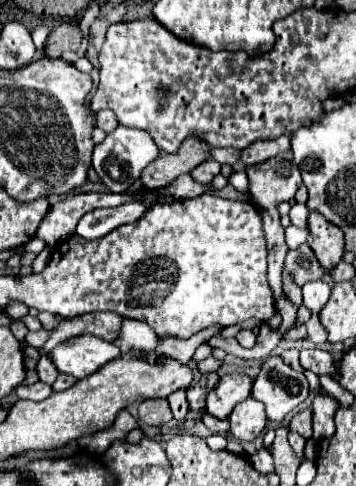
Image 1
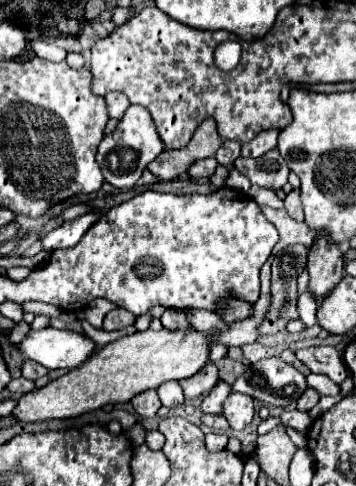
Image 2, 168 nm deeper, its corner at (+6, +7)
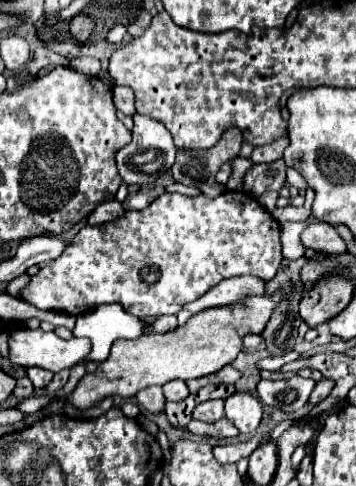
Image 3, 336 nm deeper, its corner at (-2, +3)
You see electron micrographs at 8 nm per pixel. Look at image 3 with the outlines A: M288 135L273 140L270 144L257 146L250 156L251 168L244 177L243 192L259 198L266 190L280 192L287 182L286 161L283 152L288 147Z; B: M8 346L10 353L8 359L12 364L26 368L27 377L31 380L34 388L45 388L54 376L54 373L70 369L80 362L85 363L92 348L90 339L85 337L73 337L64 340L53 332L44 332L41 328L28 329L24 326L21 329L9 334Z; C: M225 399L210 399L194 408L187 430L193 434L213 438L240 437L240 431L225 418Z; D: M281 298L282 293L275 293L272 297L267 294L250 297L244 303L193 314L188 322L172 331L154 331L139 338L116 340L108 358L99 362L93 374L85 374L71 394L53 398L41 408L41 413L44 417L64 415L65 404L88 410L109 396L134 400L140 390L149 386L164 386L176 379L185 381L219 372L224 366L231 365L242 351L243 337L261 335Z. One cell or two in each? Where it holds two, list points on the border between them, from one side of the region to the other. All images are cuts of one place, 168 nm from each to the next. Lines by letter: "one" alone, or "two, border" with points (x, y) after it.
A: two, border (282, 158), (280, 157), (269, 162), (251, 163)
B: two, border (26, 369), (30, 366), (37, 366), (53, 373)
C: two, border (224, 418), (221, 417), (211, 422), (193, 419)
D: one

